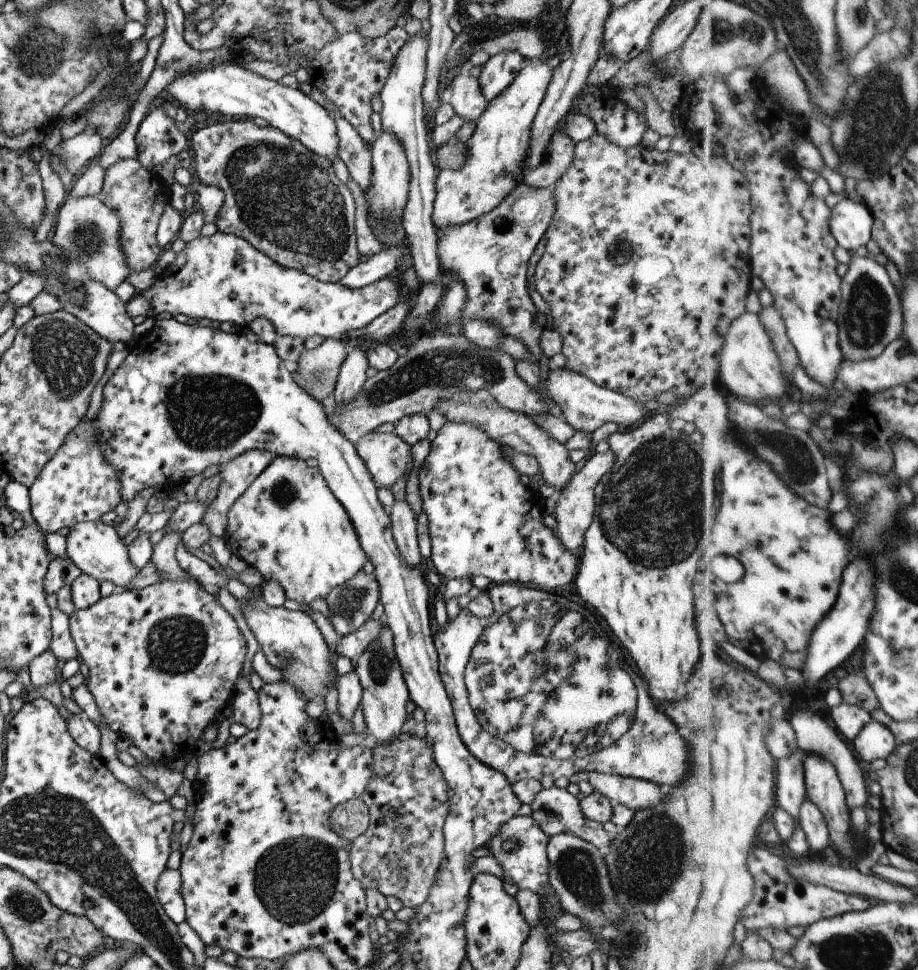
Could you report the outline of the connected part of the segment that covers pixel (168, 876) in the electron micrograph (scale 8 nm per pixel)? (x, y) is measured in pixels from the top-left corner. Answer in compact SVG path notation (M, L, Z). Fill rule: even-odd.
M164 868L155 885L156 897L165 914L175 923L185 920L184 902L181 896L181 876L178 869Z

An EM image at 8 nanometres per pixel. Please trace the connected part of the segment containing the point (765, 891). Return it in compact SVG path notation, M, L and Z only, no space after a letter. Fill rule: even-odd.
M762 844L761 848L755 848L755 852L751 852L750 860L750 871L754 873L756 889L754 898L743 910L741 918L749 933L762 931L770 926L783 930L789 930L791 926L810 927L821 920L851 912L863 912L874 904L866 896L839 892L830 885L795 880L795 876L790 876L789 872L791 863L773 854Z

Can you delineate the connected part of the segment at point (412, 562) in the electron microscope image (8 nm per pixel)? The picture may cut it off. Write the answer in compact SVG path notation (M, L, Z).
M405 499L401 502L394 502L388 517L393 542L403 558L403 563L409 568L420 568L423 562L417 549L416 519L411 506L405 502Z

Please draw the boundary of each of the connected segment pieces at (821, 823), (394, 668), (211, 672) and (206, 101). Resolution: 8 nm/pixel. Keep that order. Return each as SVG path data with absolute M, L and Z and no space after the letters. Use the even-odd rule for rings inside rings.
M811 799L805 800L800 814L800 823L807 834L811 849L820 854L825 851L827 846L831 846L830 830L823 812L819 810L817 804Z
M386 623L381 626L381 632L374 636L365 650L359 654L353 667L359 686L363 690L358 704L361 707L366 732L373 734L377 743L395 740L395 736L401 734L403 722L407 718L405 704L408 692L395 656L392 634Z
M181 578L181 580L171 580L147 585L146 587L111 593L109 596L101 597L93 606L81 610L75 610L67 618L69 621L69 632L77 651L77 656L81 662L87 666L87 679L85 686L93 696L97 705L99 716L103 716L105 724L109 730L112 730L119 737L131 740L131 745L135 746L149 762L162 764L164 762L173 762L177 759L185 759L194 756L197 748L197 738L206 726L214 722L215 716L223 706L229 706L233 698L233 684L235 678L239 676L243 662L245 662L245 638L241 635L235 620L227 614L217 602L217 596L213 591L209 591L200 586L197 580L191 578Z
M233 60L231 64L215 64L211 68L205 70L191 70L185 72L181 76L177 76L173 82L164 87L164 95L169 95L173 100L179 102L179 106L185 110L191 110L193 113L211 112L216 116L221 115L227 119L227 116L241 116L245 119L253 119L256 116L263 118L268 125L283 132L287 138L297 140L299 144L303 144L303 148L307 148L309 152L317 154L320 159L329 160L329 164L337 157L338 138L335 130L335 122L333 118L327 114L319 104L315 103L307 95L304 95L298 88L293 89L287 86L282 86L278 81L265 79L259 74L254 74L238 66Z

